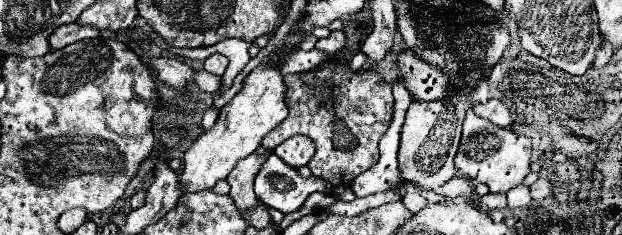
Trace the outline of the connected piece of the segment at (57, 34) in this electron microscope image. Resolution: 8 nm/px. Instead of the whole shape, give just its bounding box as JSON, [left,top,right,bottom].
[48,24,100,48]

